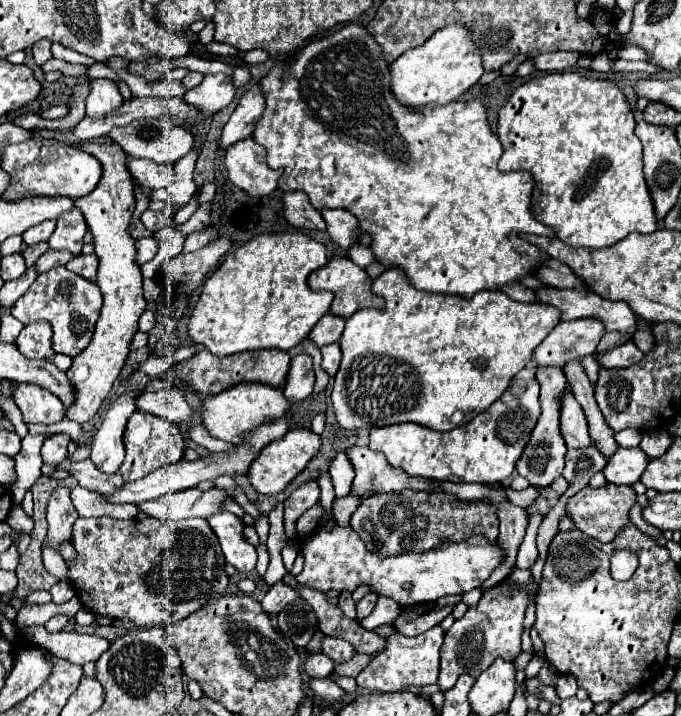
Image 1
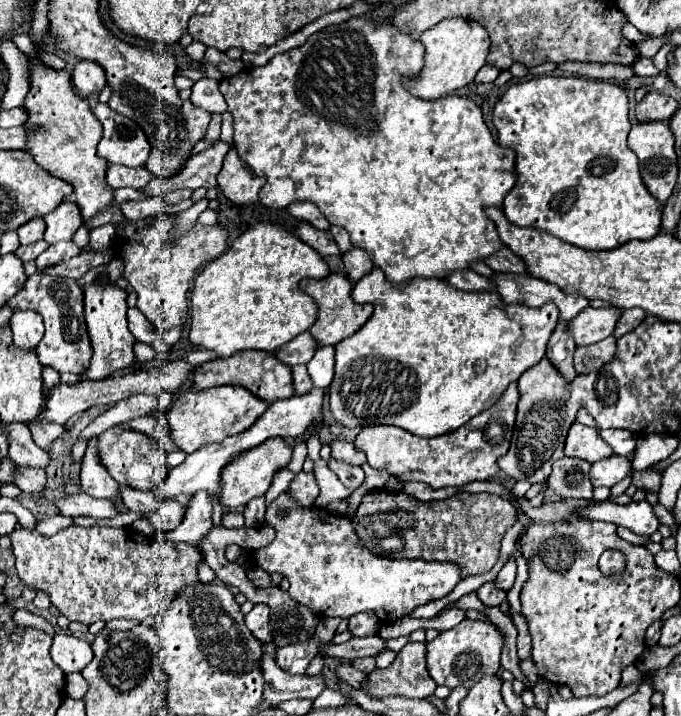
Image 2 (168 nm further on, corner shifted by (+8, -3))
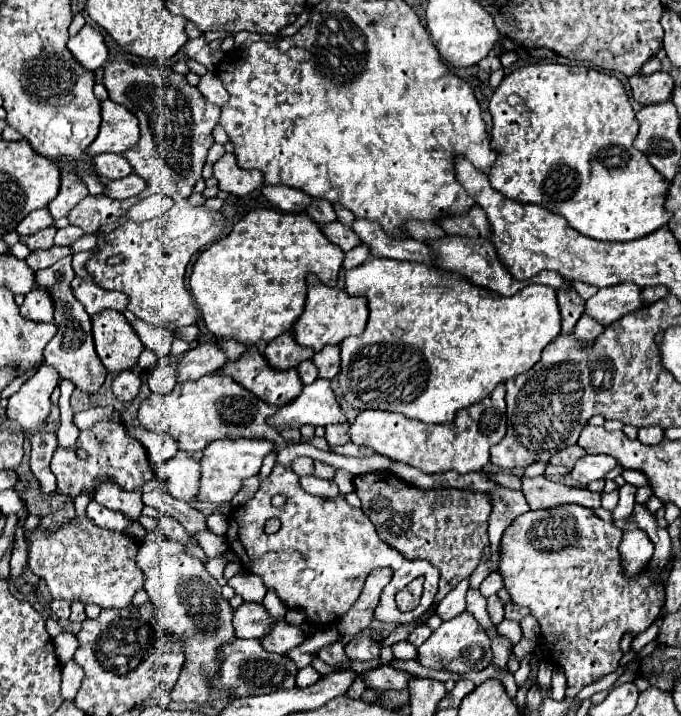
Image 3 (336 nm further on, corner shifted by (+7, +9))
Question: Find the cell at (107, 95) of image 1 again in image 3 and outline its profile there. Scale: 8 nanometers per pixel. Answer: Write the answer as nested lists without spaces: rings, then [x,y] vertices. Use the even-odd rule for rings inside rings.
[[[87,24],[75,36],[69,38],[67,48],[77,58],[77,62],[81,62],[89,70],[101,68],[101,64],[107,60],[107,54],[109,54],[103,36]]]

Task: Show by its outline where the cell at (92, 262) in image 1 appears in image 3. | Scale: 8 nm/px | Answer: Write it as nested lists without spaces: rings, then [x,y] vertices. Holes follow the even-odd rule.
[[[53,246],[53,248],[47,248],[47,250],[35,250],[35,252],[31,252],[25,258],[25,262],[27,262],[27,266],[33,272],[39,272],[43,268],[53,266],[57,260],[61,260],[67,254],[71,254],[71,248],[67,248],[67,246]]]

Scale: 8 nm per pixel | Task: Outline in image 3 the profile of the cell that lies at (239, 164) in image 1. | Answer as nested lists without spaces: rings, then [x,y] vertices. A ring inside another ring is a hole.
[[[225,154],[213,164],[213,176],[219,182],[219,188],[233,196],[247,196],[263,186],[263,174],[257,170],[241,170],[233,154]]]

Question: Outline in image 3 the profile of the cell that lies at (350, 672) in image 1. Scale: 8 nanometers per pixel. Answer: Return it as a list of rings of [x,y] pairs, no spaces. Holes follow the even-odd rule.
[[[357,636],[345,644],[347,658],[355,658],[355,660],[375,660],[379,656],[379,650],[381,650],[379,644],[369,636]]]

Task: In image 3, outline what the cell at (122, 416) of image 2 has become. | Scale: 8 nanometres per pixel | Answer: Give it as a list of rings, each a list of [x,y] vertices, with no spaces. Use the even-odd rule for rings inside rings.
[[[123,370],[115,380],[113,380],[113,394],[121,400],[121,402],[129,402],[133,400],[139,390],[141,390],[141,378],[137,372],[131,370]]]

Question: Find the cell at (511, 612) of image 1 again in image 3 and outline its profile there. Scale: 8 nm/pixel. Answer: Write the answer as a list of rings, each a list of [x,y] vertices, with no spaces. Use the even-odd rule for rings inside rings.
[[[463,612],[457,618],[461,620],[447,620],[443,622],[419,648],[419,662],[427,668],[435,668],[435,670],[449,670],[455,672],[459,676],[473,672],[473,670],[483,670],[491,664],[491,640],[487,638],[487,634],[483,632],[483,628],[479,626],[479,622],[475,620],[473,614]]]

